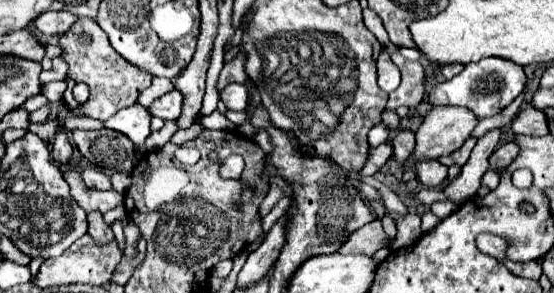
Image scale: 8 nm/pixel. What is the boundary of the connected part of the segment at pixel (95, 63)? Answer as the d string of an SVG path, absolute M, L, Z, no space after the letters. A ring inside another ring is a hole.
M83 17L79 19L65 35L61 35L61 49L63 59L69 63L69 79L81 81L89 85L91 95L87 103L77 107L75 111L65 111L61 117L69 115L85 115L99 121L109 119L119 109L125 109L135 103L139 93L151 85L151 75L147 71L141 71L139 67L133 67L133 63L125 61L111 45L105 35L105 31L97 25L95 19Z

